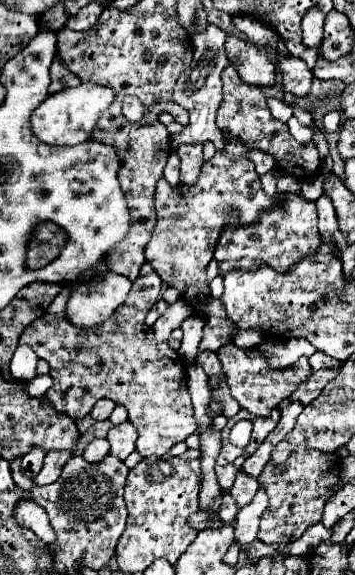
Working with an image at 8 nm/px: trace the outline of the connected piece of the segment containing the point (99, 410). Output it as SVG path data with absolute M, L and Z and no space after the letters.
M100 399L100 401L92 407L90 417L92 417L94 421L106 421L106 419L110 417L110 413L114 411L114 407L116 407L114 401L110 401L110 399Z

